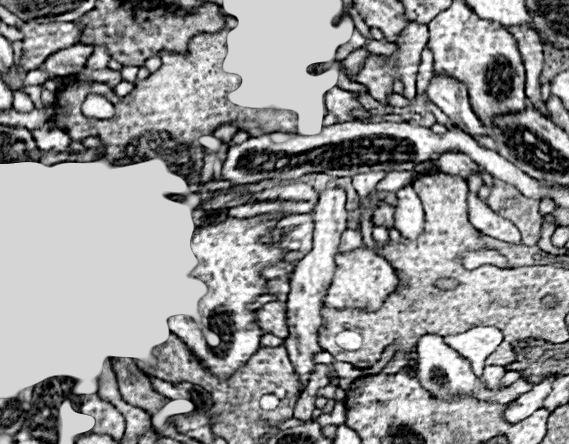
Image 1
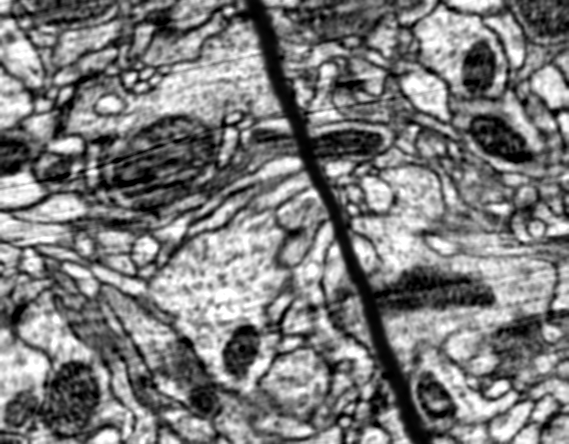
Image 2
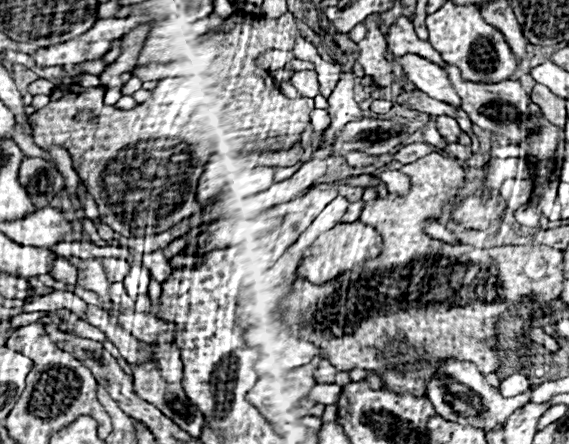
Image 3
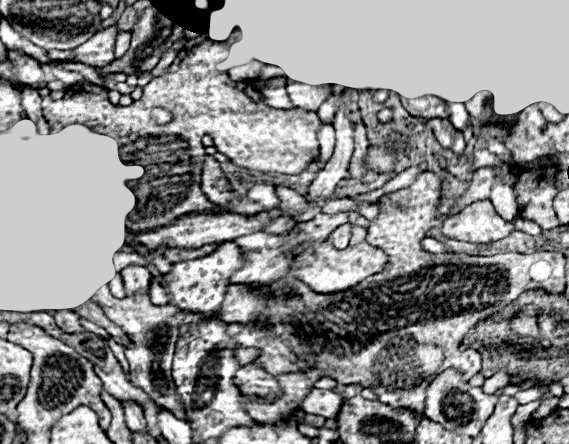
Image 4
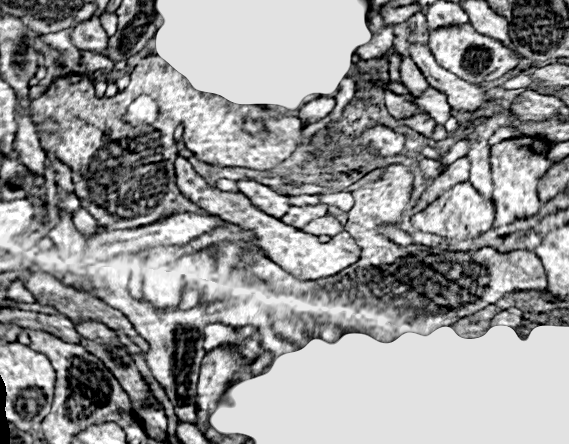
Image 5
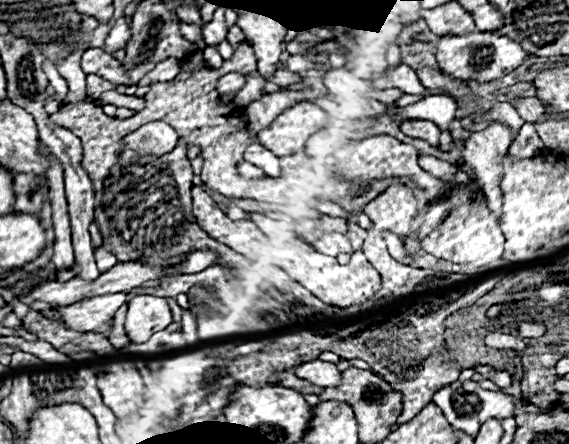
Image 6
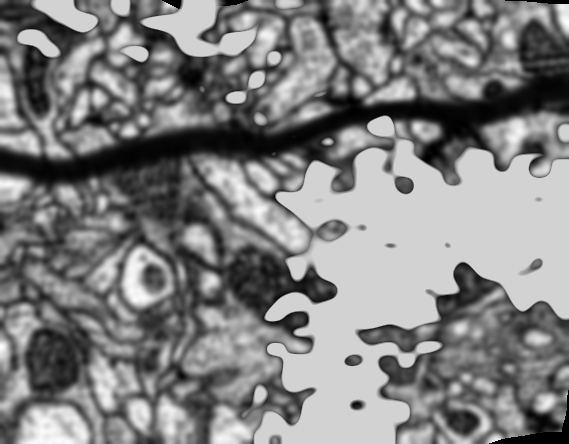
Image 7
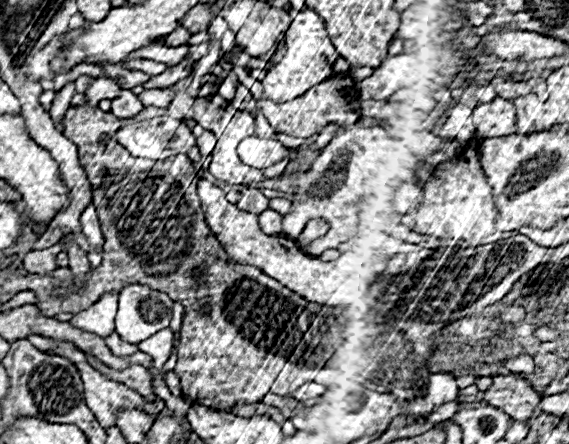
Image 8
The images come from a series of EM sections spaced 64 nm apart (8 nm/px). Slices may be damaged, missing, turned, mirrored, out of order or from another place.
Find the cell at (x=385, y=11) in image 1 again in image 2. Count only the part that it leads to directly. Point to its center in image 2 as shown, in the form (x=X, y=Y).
(x=385, y=38)

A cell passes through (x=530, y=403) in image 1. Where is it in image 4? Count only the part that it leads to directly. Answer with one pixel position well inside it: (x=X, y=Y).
(x=496, y=438)

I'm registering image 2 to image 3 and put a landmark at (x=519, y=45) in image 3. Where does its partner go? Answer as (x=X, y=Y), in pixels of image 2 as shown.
(x=514, y=47)

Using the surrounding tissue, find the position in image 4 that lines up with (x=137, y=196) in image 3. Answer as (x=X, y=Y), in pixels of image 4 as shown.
(x=142, y=183)

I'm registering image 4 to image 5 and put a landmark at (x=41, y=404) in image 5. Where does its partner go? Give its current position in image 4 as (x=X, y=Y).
(x=12, y=389)

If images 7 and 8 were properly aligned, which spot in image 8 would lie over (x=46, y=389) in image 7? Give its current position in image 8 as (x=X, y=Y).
(x=50, y=413)

